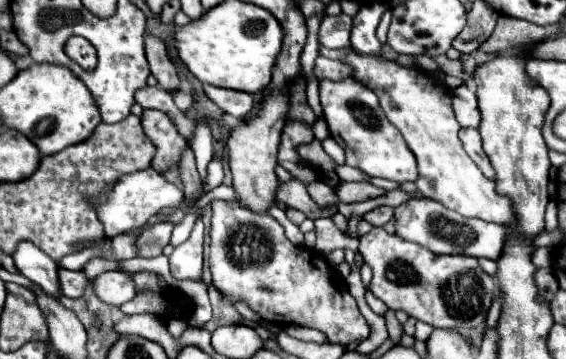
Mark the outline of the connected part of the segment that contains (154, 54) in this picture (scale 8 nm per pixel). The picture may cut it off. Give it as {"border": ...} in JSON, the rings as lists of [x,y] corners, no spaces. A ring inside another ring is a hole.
{"border":[[[146,34],[144,42],[146,42],[146,58],[150,62],[150,70],[152,70],[154,78],[158,80],[158,84],[166,92],[180,90],[180,78],[178,78],[176,66],[170,62],[164,44],[158,38],[148,36],[148,34]]]}

